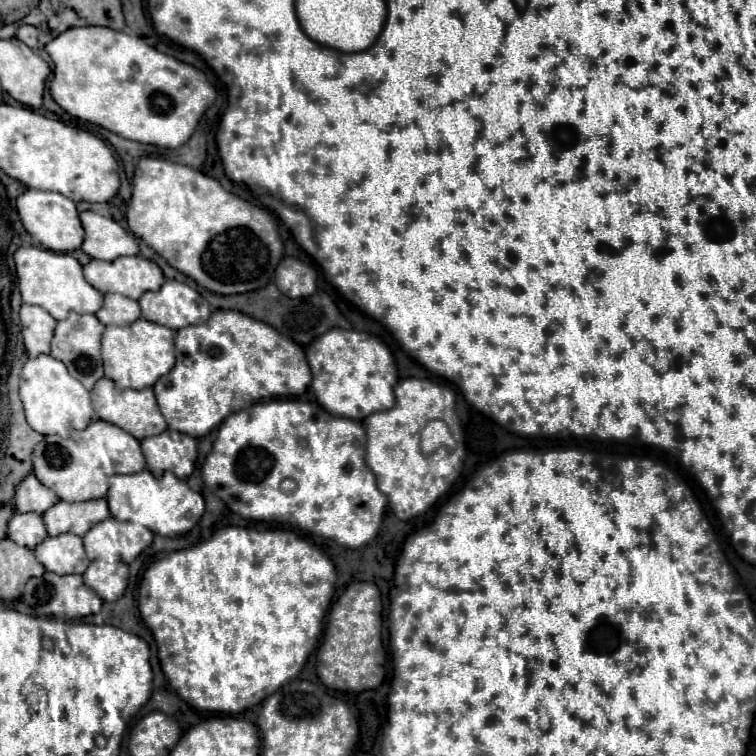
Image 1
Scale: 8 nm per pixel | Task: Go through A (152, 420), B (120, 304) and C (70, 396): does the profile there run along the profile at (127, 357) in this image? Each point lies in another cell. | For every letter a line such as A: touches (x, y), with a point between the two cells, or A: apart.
A: touches (124, 387)
B: touches (124, 324)
C: apart

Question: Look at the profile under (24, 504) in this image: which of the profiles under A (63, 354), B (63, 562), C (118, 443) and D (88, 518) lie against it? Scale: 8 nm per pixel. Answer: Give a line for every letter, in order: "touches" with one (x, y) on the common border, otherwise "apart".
A: apart
B: apart
C: touches (47, 486)
D: touches (51, 506)

